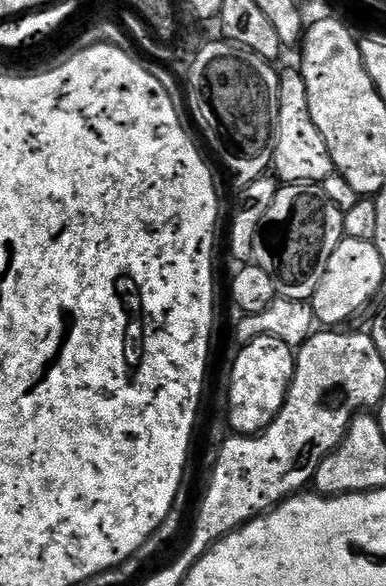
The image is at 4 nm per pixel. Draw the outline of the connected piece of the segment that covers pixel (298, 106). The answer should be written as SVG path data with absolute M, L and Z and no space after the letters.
M297 66L282 71L279 75L279 122L271 168L282 185L321 186L335 170L327 142L323 142L323 134L319 134L315 122L311 122L311 110L307 106L307 82L303 82L303 74Z

